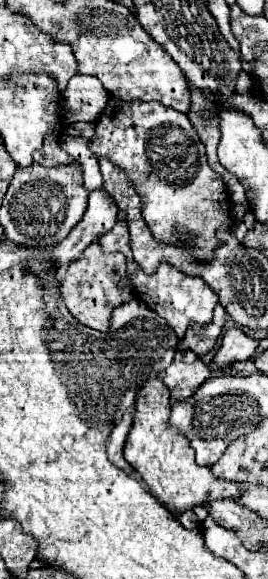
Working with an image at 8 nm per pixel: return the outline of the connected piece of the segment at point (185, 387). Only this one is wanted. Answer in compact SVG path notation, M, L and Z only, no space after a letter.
M176 351L172 365L164 371L164 385L170 389L172 397L188 399L194 395L194 391L212 375L208 365L200 361L196 353L188 351Z

